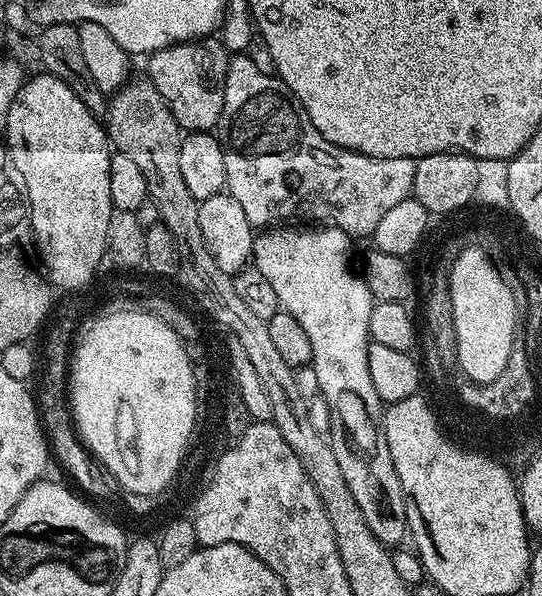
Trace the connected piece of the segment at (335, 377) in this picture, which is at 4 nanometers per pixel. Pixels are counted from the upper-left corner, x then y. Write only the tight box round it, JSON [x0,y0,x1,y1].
[254,228,407,548]

